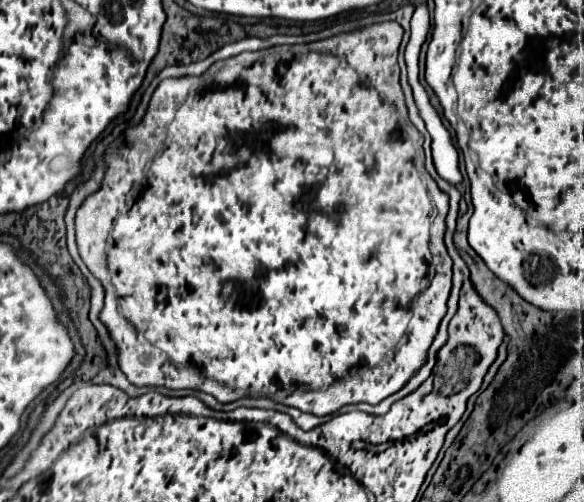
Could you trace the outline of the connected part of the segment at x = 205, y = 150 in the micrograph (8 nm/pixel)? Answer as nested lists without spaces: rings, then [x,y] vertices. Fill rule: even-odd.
[[[384,22],[384,24],[374,24],[368,28],[356,30],[356,32],[338,34],[338,36],[328,38],[328,40],[294,46],[290,50],[290,54],[280,52],[280,60],[278,62],[274,60],[274,66],[270,60],[266,64],[266,50],[258,50],[258,52],[242,52],[242,54],[228,58],[228,60],[218,60],[202,76],[182,76],[182,78],[162,80],[152,94],[152,100],[150,100],[150,106],[148,106],[144,120],[136,126],[136,130],[124,132],[108,148],[108,154],[106,154],[108,170],[106,170],[104,184],[98,192],[88,196],[88,200],[84,200],[84,204],[76,212],[76,242],[78,242],[78,250],[80,250],[84,264],[88,266],[88,270],[92,270],[92,274],[104,286],[106,298],[104,298],[104,308],[100,312],[100,322],[106,326],[110,338],[114,340],[116,350],[118,350],[118,364],[132,384],[136,384],[136,386],[164,386],[164,388],[174,388],[174,390],[178,390],[178,388],[200,390],[200,392],[212,394],[218,402],[234,402],[234,400],[240,400],[246,396],[254,396],[254,398],[266,396],[274,402],[300,408],[302,412],[310,412],[314,416],[328,416],[328,414],[338,412],[346,404],[358,404],[358,402],[378,404],[378,402],[382,402],[390,394],[398,392],[412,378],[412,374],[426,362],[426,354],[428,354],[428,348],[430,348],[430,344],[438,332],[438,324],[446,314],[444,312],[446,300],[448,300],[450,288],[452,288],[452,260],[450,260],[446,246],[444,246],[444,240],[442,240],[444,238],[444,216],[448,212],[448,196],[444,192],[440,192],[438,188],[432,188],[428,192],[432,176],[424,168],[424,150],[422,150],[424,138],[408,118],[408,110],[406,110],[406,102],[404,102],[402,92],[400,92],[400,108],[396,108],[396,72],[400,72],[396,58],[398,58],[398,48],[400,48],[402,36],[404,36],[404,30],[398,22]],[[314,52],[330,54],[334,58],[314,58]],[[136,144],[144,144],[146,150],[138,150]],[[390,352],[394,352],[394,358],[386,360]]]

